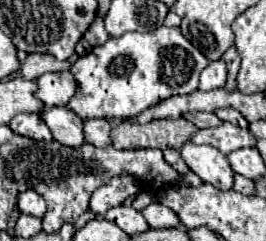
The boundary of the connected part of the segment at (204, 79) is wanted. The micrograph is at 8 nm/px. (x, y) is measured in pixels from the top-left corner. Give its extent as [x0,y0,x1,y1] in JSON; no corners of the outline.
[200,60,226,90]

